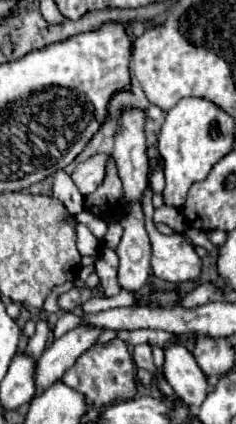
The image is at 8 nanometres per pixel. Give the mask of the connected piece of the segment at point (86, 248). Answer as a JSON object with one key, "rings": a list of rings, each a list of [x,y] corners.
{"rings":[[[78,225],[78,251],[80,255],[94,255],[98,253],[100,241],[90,233],[90,229],[86,225]]]}

